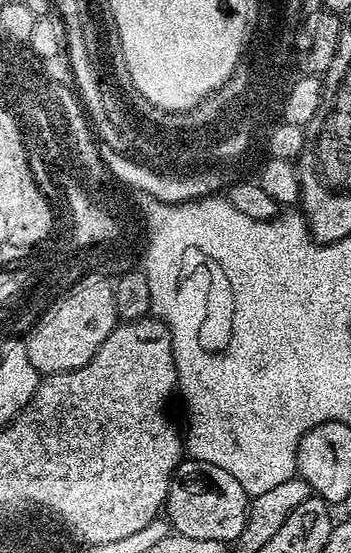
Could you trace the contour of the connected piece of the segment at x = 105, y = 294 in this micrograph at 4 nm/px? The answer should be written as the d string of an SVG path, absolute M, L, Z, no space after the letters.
M84 274L71 289L54 299L41 317L27 331L24 339L27 360L37 369L38 375L48 376L59 372L71 372L83 368L99 352L103 340L119 324L119 315L115 308L113 286L107 284L101 292L86 296L93 288L94 275Z

